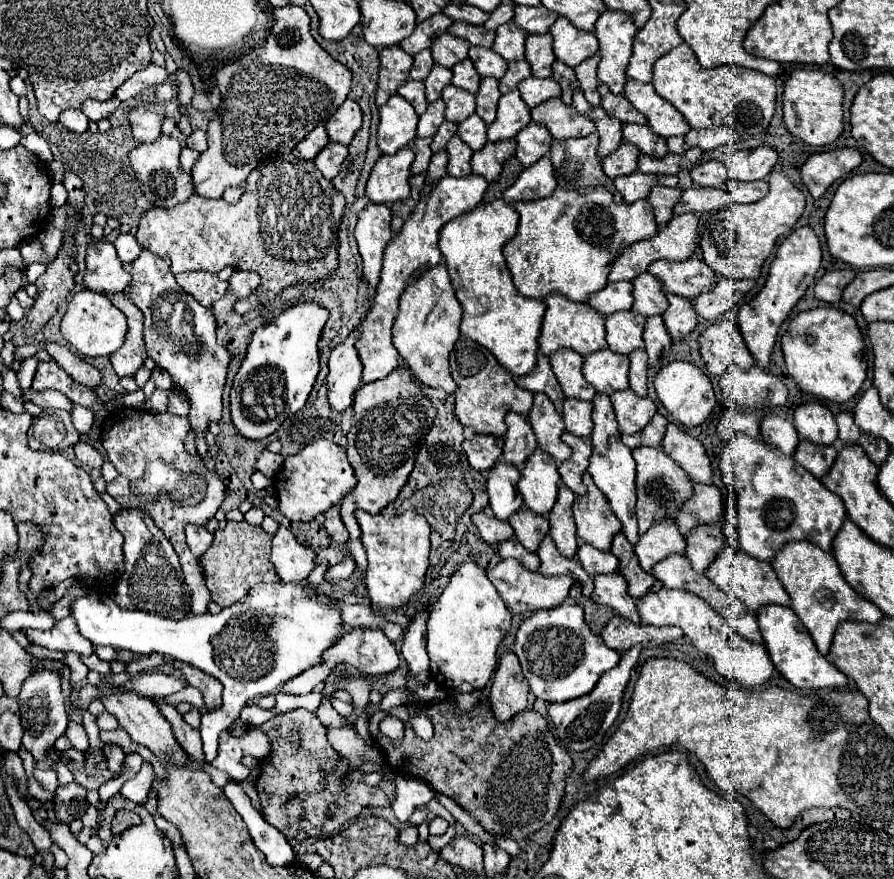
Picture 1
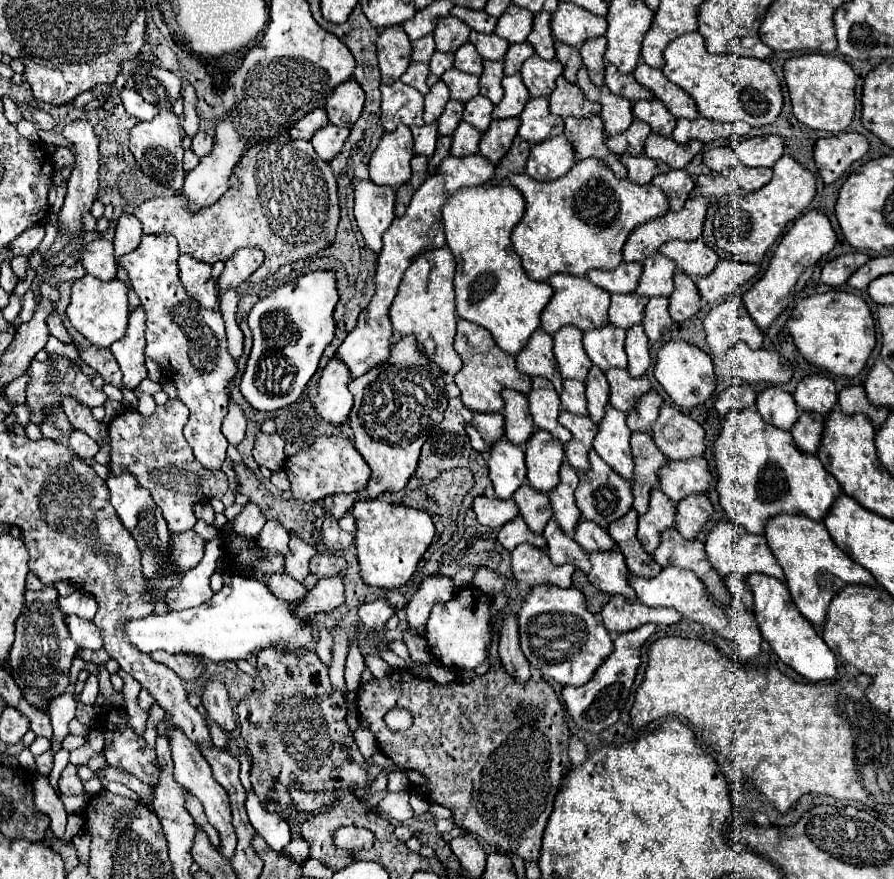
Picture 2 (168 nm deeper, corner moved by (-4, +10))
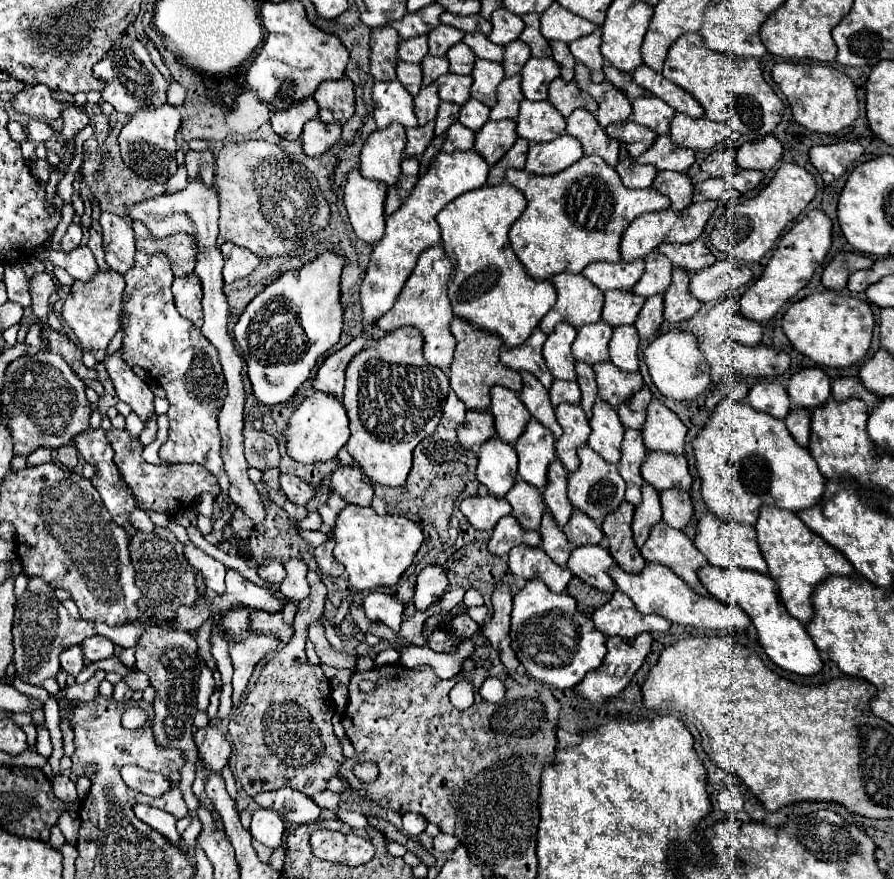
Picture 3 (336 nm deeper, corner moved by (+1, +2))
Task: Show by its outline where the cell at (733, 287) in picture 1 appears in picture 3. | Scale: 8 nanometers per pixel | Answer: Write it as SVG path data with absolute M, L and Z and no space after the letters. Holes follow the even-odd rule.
M722 259L694 273L690 277L690 291L698 301L710 303L710 301L718 301L724 293L746 285L750 279L752 279L752 271L746 265L738 261Z

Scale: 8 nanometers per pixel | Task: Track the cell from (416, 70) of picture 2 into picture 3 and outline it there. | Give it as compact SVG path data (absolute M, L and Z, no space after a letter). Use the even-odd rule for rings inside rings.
M398 61L396 73L398 73L398 81L400 81L412 95L418 95L420 85L422 85L422 69L420 69L420 65L418 65L418 63Z

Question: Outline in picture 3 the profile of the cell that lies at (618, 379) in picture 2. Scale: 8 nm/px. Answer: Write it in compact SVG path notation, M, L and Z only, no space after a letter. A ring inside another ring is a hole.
M610 361L594 365L594 373L596 373L600 397L604 401L608 401L612 407L618 407L622 401L626 401L628 397L638 393L638 389L642 389L642 385L644 385L642 375L638 371L634 371L634 373L620 371Z

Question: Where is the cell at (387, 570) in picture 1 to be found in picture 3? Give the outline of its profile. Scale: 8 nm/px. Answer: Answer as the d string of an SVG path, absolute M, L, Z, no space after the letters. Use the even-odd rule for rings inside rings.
M346 505L332 529L334 557L346 567L348 579L354 589L366 591L374 587L390 587L414 561L418 547L424 541L422 529L402 515L376 515L372 507Z

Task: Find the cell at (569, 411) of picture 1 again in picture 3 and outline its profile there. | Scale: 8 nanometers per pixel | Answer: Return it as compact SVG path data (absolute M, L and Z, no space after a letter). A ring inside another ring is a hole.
M554 379L552 387L550 387L550 399L552 405L558 407L560 403L572 403L578 405L580 403L580 389L576 381L562 381L562 379Z

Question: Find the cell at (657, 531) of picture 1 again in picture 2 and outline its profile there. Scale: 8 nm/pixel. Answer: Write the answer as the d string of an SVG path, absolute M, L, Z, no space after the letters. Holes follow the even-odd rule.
M655 489L651 493L649 511L645 515L639 515L639 529L637 529L637 537L649 555L657 549L661 533L667 529L675 529L675 513L677 513L675 503L667 499L661 493L661 489Z

